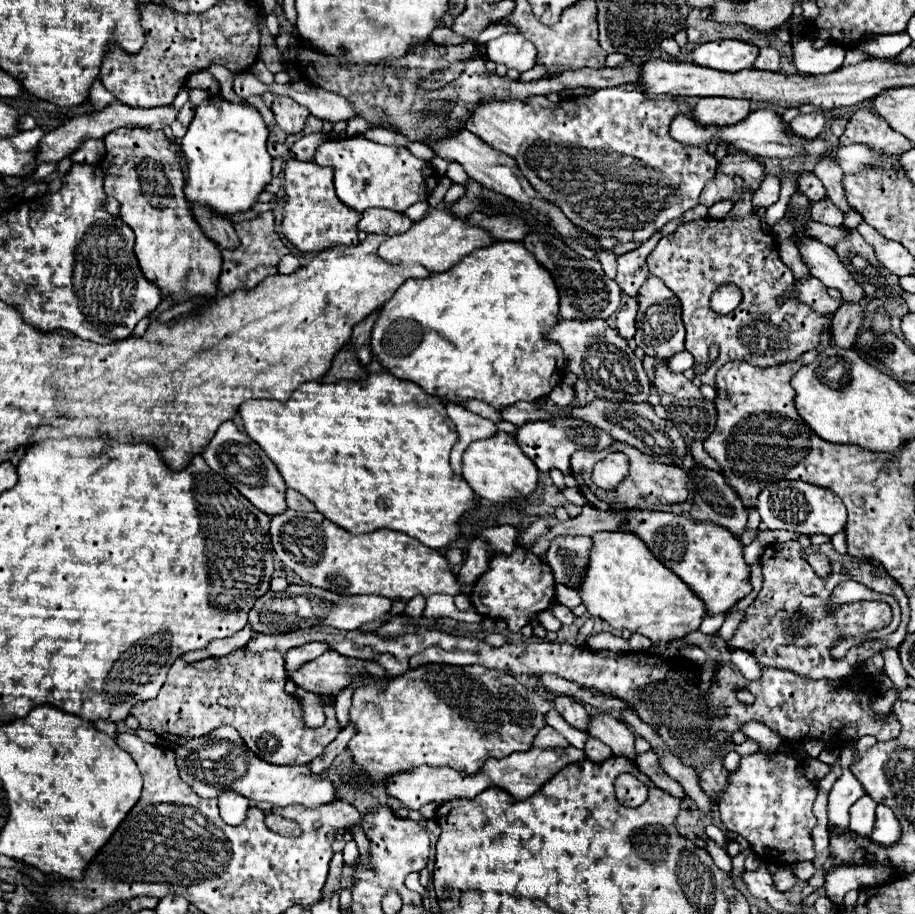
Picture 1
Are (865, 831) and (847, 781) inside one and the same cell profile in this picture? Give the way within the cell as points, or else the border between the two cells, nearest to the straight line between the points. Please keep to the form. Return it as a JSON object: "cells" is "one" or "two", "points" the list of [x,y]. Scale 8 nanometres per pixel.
{"cells":"two","points":[[850,831],[851,806],[861,796],[866,794]]}

